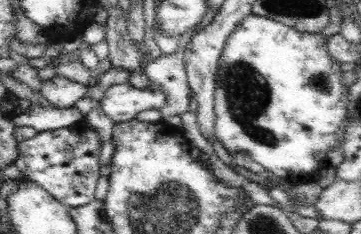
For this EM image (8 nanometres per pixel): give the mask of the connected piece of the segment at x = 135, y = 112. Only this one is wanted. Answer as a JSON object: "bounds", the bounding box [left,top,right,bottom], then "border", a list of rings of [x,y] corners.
{"bounds":[100,82,165,124],"border":[[[127,82],[107,88],[100,104],[101,111],[117,124],[137,119],[145,110],[161,110],[165,100],[162,86],[156,83],[151,88],[137,89]]]}

